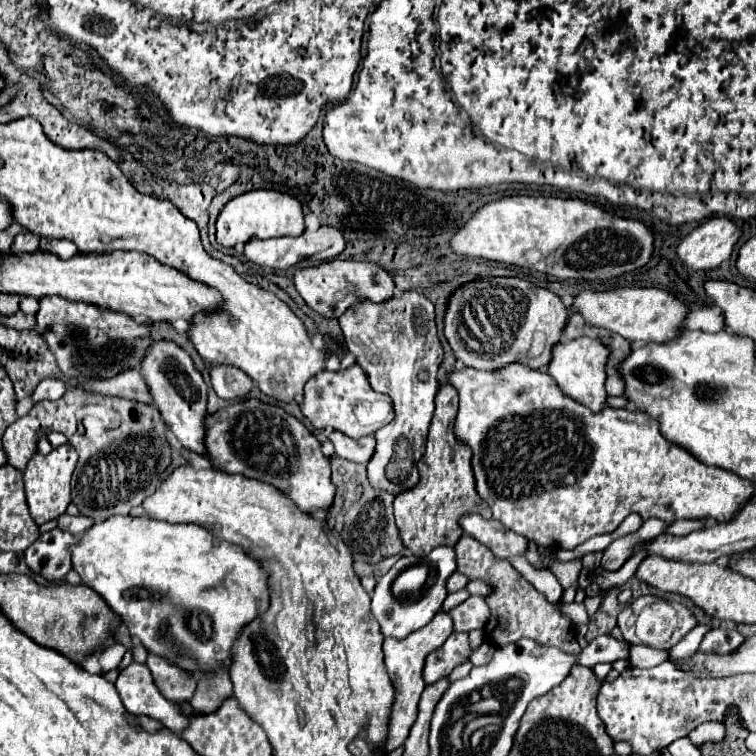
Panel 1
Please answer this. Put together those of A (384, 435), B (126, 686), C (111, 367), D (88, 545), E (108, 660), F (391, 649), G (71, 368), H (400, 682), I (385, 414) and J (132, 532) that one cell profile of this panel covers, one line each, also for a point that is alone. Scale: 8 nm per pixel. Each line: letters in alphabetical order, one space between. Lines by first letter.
A
B
C G
D J
E
F H
I

